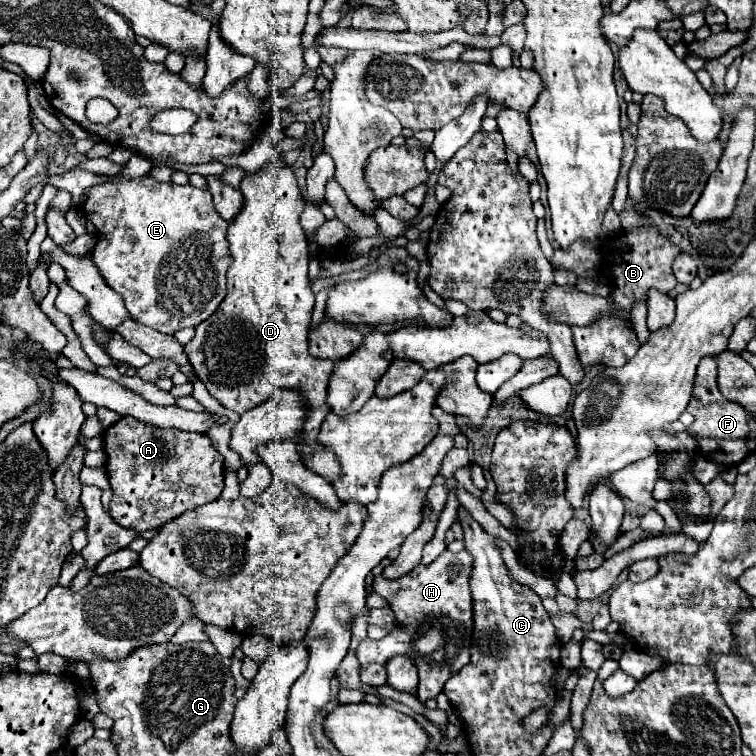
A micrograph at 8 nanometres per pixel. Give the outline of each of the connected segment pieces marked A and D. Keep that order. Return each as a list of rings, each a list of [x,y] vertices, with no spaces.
[[[123,416],[111,428],[103,432],[105,454],[107,454],[107,476],[113,488],[113,500],[109,504],[111,518],[123,528],[133,528],[135,532],[145,532],[161,528],[165,522],[181,516],[187,510],[213,502],[223,490],[223,456],[213,448],[207,434],[181,432],[181,430],[161,430],[153,428],[137,418]]]
[[[275,156],[275,162],[267,162],[261,170],[253,174],[247,172],[241,180],[239,190],[243,194],[243,206],[241,212],[237,212],[237,216],[229,222],[227,230],[227,242],[233,258],[227,270],[227,296],[219,304],[215,314],[195,328],[195,336],[191,342],[185,344],[185,352],[189,356],[195,374],[207,386],[209,394],[215,400],[219,400],[225,408],[235,410],[237,414],[243,414],[249,408],[255,408],[257,404],[265,402],[279,388],[303,392],[309,398],[309,418],[303,426],[303,442],[311,448],[311,454],[309,456],[301,454],[301,458],[307,468],[311,468],[327,482],[331,482],[341,476],[339,462],[331,450],[323,450],[317,444],[317,434],[323,418],[329,412],[325,398],[327,398],[329,378],[333,372],[333,362],[309,356],[307,334],[311,324],[315,294],[311,292],[307,278],[307,264],[309,264],[307,236],[299,224],[299,216],[305,208],[305,198],[299,192],[293,170],[287,170],[287,164],[283,162],[281,156]]]

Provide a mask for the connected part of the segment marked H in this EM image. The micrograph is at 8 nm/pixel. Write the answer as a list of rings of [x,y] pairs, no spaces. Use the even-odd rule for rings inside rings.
[[[445,550],[435,562],[429,566],[417,564],[413,572],[397,578],[387,580],[383,576],[375,576],[373,590],[385,598],[389,604],[395,604],[393,610],[397,614],[397,626],[391,634],[387,634],[381,640],[363,640],[357,648],[357,658],[361,666],[367,666],[371,662],[387,664],[389,658],[397,654],[409,654],[417,668],[419,668],[419,692],[417,698],[425,702],[427,698],[435,698],[443,684],[457,674],[465,664],[469,664],[469,646],[471,646],[471,632],[473,632],[473,602],[471,602],[471,590],[469,590],[469,574],[471,574],[473,558],[467,550],[461,550],[457,554]],[[429,630],[441,630],[447,638],[447,652],[443,662],[425,660],[415,648],[415,638],[427,634]]]

